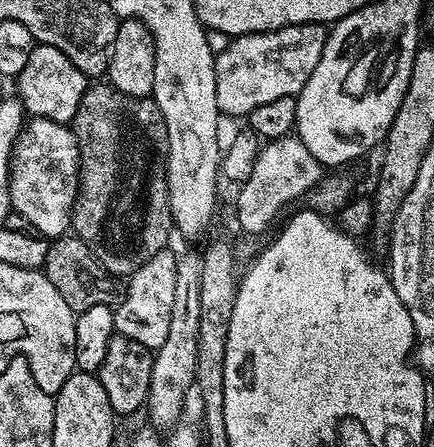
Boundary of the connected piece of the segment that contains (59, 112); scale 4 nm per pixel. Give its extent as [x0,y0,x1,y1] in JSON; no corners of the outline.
[16,44,88,124]

